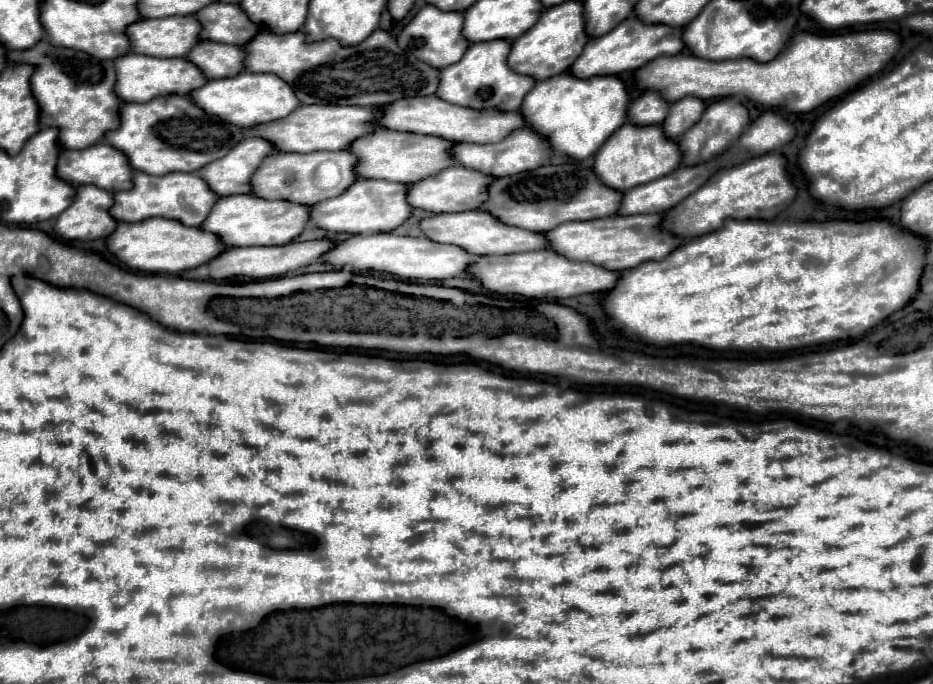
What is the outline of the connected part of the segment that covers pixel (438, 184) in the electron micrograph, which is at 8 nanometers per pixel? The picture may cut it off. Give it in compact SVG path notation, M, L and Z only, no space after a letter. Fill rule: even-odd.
M447 167L429 179L421 179L411 183L407 189L407 203L417 209L425 209L429 213L457 213L457 211L473 211L479 209L481 203L487 199L487 187L495 179L483 175L479 171L469 171L465 167Z

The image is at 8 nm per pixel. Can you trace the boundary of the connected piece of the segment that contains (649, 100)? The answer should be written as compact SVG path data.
M645 91L635 99L635 103L631 101L627 111L627 121L637 127L659 125L661 119L665 119L667 111L669 111L669 103L659 93Z

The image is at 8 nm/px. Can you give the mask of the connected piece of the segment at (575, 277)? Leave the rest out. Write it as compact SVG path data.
M549 249L545 251L525 251L513 255L487 255L475 257L473 263L467 265L467 273L477 279L487 293L495 295L521 295L525 299L567 299L587 293L601 293L615 285L617 273L607 271L593 263L569 261Z

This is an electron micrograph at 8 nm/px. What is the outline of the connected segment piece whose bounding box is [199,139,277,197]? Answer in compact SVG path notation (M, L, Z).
M243 139L241 143L237 143L237 147L233 147L233 151L229 151L229 155L223 155L221 159L209 163L209 167L201 167L199 175L207 183L207 187L219 197L247 193L251 191L251 173L271 153L277 151L269 141Z

